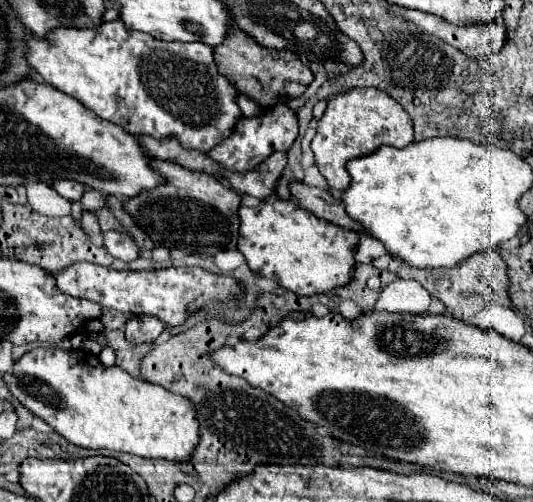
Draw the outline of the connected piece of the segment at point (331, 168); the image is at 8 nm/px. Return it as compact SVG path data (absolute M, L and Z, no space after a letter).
M353 88L353 90L337 94L335 98L329 100L327 110L317 124L317 134L311 140L311 150L315 154L315 164L317 164L319 172L323 174L323 178L327 180L329 188L337 190L337 192L345 192L351 184L351 176L345 170L345 164L349 160L367 156L383 144L395 146L395 148L405 148L411 142L413 142L413 124L409 124L409 114L403 110L403 106L399 102L395 102L391 96L387 96L387 92L377 92L377 88Z

